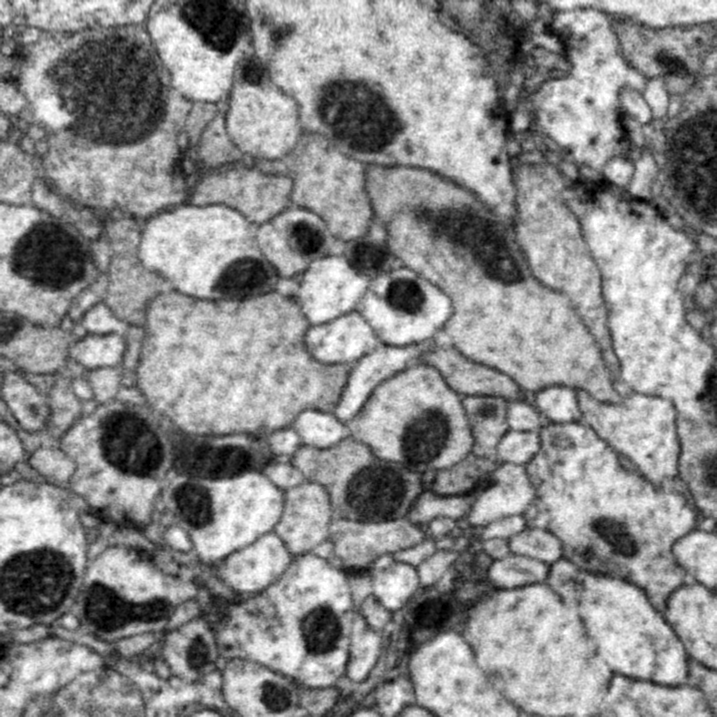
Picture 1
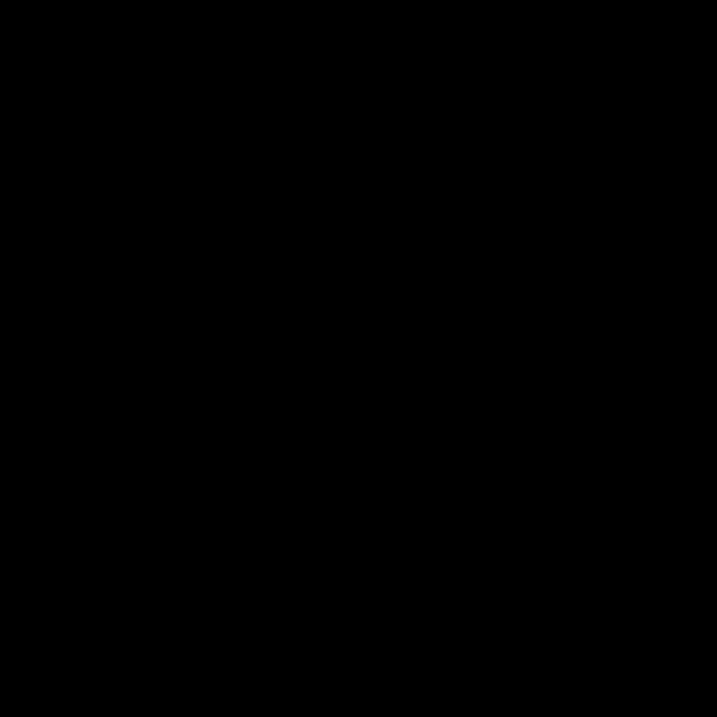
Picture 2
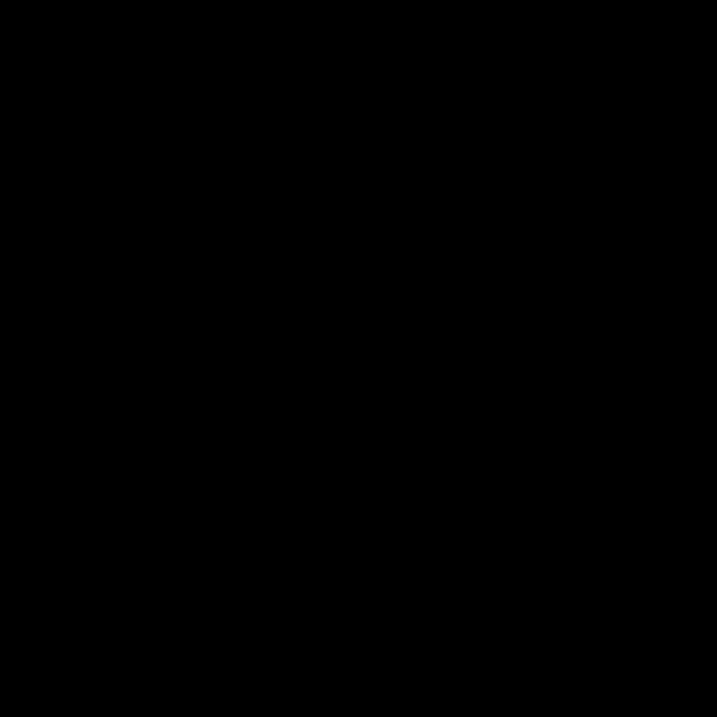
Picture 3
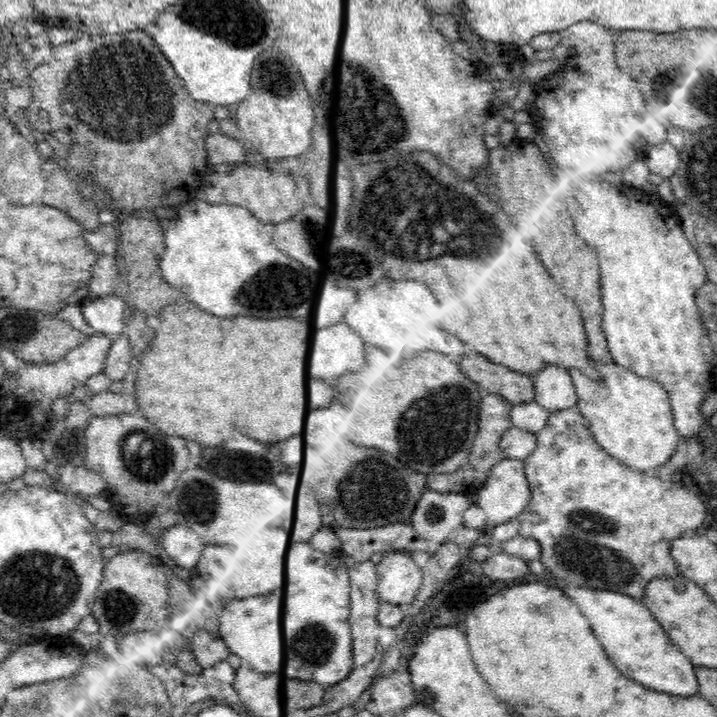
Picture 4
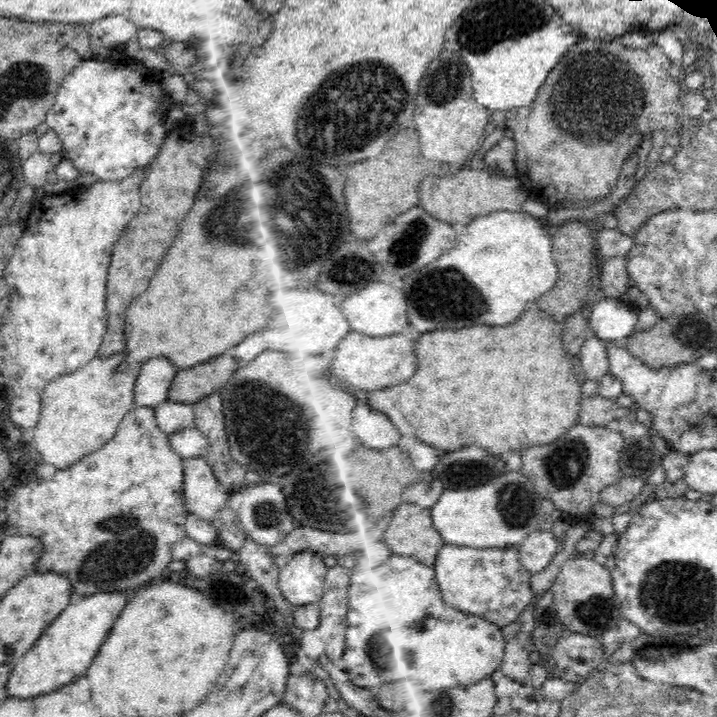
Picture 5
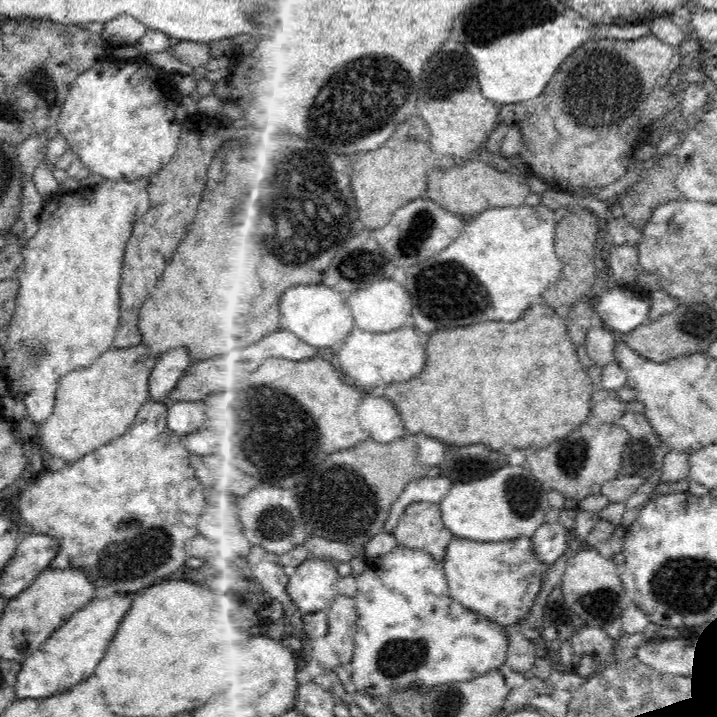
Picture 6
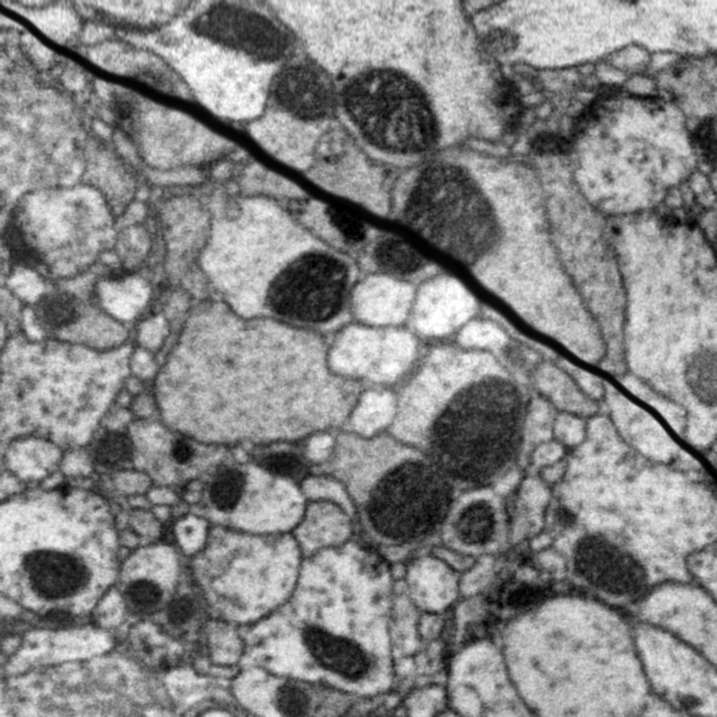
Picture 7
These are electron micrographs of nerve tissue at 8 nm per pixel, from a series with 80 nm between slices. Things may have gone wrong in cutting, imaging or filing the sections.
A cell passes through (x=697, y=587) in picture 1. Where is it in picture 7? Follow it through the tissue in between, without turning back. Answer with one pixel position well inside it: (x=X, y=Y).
(x=687, y=610)

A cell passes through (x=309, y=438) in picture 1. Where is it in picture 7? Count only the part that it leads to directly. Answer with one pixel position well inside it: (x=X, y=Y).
(x=375, y=411)

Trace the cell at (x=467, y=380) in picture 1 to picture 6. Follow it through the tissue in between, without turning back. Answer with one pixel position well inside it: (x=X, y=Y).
(x=204, y=377)

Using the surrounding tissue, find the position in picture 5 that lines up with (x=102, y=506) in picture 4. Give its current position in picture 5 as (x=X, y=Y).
(x=609, y=513)

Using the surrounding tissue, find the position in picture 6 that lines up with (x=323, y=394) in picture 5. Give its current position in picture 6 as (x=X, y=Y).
(x=333, y=387)

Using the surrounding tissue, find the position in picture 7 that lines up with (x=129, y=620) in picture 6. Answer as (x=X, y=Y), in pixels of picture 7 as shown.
(x=617, y=636)

